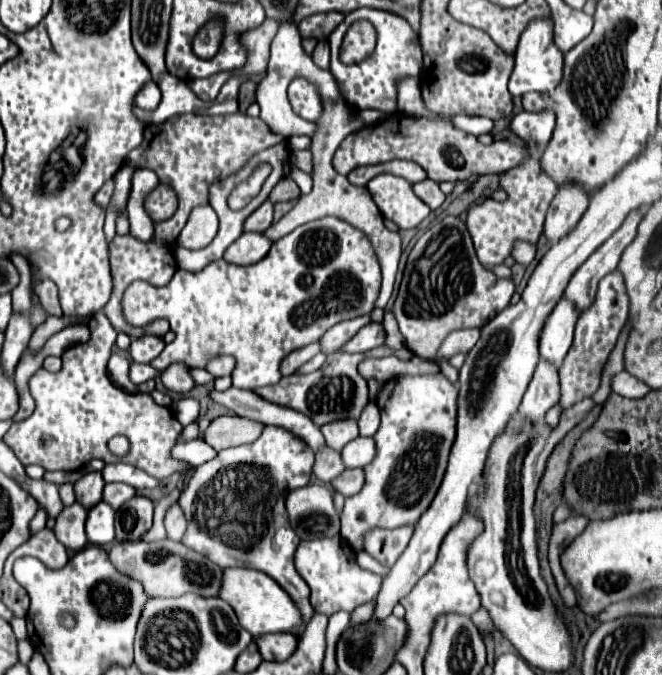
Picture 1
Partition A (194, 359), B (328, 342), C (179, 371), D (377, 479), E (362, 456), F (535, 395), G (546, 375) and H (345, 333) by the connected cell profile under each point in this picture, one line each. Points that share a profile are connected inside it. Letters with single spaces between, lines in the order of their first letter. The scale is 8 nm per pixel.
A
B H
C
D
E
F G

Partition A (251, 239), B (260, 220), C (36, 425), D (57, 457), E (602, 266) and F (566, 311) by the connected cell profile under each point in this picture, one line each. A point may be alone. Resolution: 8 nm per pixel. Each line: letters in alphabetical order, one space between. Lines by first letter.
A
B
C D
E
F

